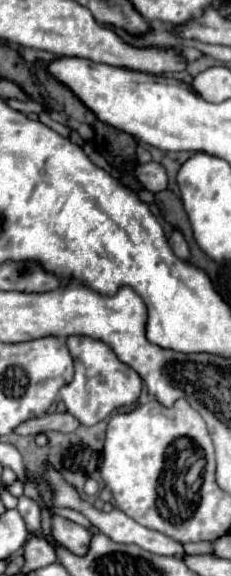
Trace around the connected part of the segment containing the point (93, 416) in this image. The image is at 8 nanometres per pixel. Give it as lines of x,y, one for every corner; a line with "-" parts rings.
69,336
67,346
75,360
75,376
61,388
59,394
67,406
67,412
73,414
83,426
93,426
113,410
137,402
143,386
139,374
123,364
105,342
89,336

